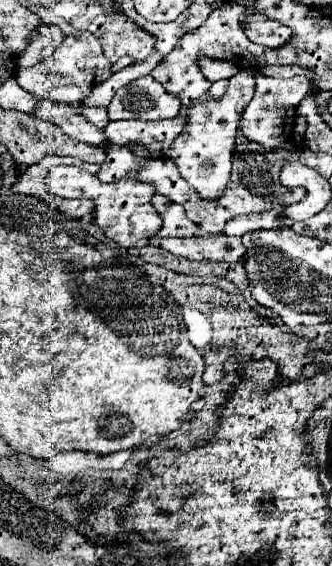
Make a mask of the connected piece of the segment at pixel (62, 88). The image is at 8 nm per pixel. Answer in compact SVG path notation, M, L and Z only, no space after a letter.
M75 32L61 42L51 58L45 58L29 68L19 68L17 82L41 100L79 104L111 74L111 62L103 56L99 40L91 32Z

